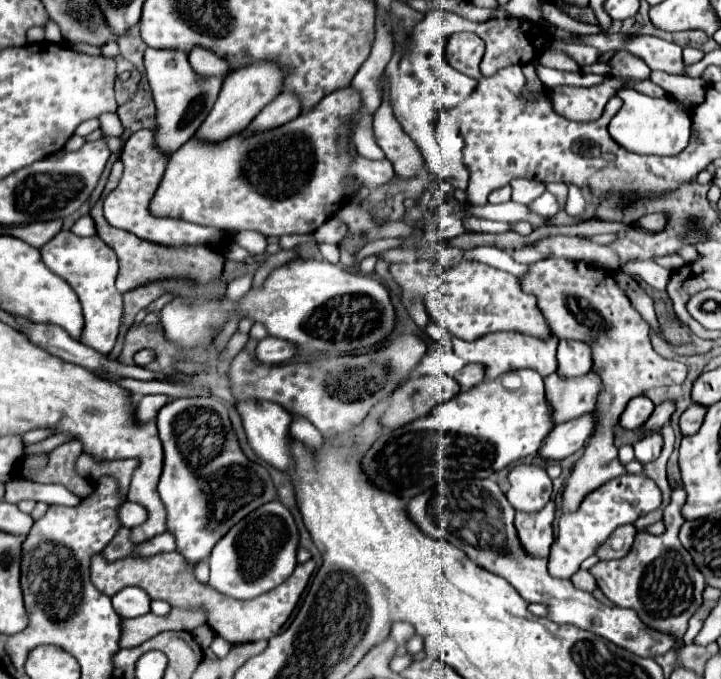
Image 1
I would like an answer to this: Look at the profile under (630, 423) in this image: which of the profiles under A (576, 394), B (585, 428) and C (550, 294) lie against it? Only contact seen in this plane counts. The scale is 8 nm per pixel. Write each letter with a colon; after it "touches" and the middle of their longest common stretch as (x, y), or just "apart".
A: apart
B: apart
C: touches (626, 405)

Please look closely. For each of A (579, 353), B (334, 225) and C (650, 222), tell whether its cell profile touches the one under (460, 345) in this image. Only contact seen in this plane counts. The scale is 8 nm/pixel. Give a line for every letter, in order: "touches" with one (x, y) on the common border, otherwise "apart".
A: touches (555, 354)
B: apart
C: apart

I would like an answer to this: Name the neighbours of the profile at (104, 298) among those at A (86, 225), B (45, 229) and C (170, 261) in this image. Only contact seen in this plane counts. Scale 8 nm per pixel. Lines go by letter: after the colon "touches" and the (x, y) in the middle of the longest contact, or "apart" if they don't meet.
A: touches (81, 235)
B: touches (51, 239)
C: touches (116, 259)

